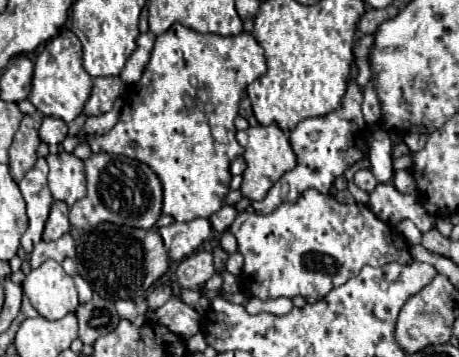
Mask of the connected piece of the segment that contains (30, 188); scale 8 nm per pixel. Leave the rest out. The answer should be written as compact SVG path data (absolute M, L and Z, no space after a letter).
M37 159L33 169L19 181L19 189L27 203L27 215L29 215L29 227L21 237L21 247L27 253L31 253L33 245L41 241L41 233L43 233L43 227L45 227L45 221L49 217L49 209L53 203L53 197L47 187L47 161L45 159Z

